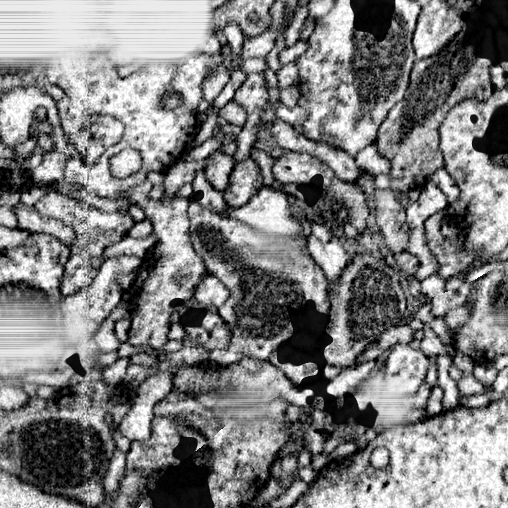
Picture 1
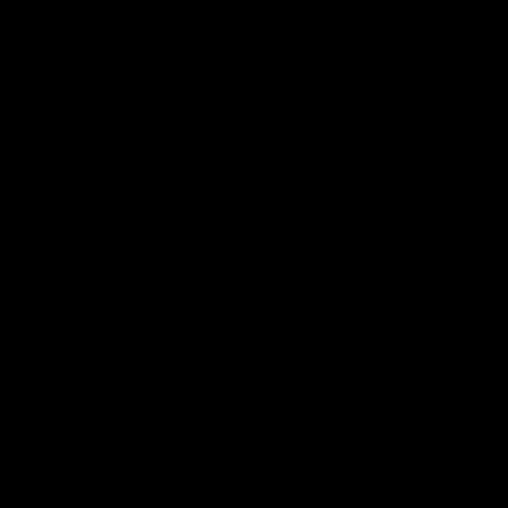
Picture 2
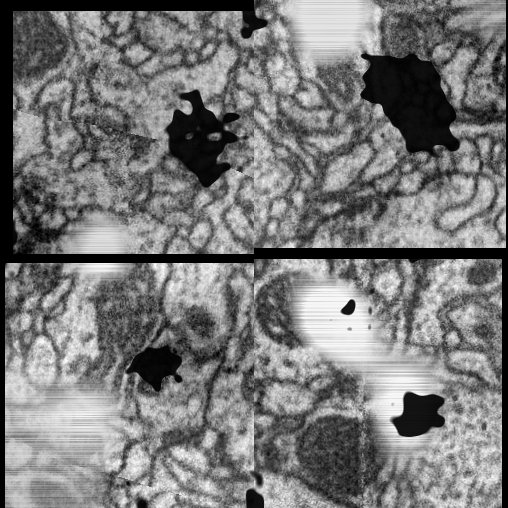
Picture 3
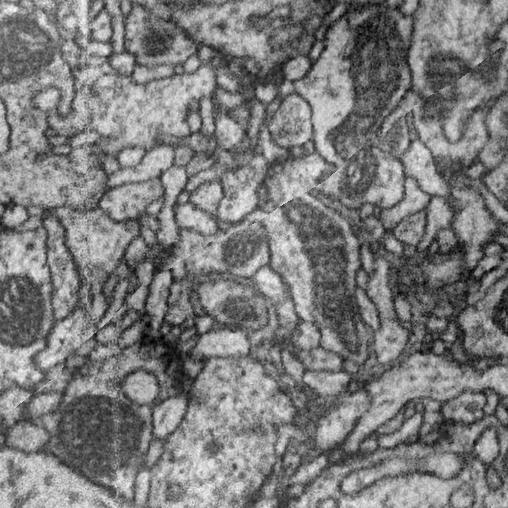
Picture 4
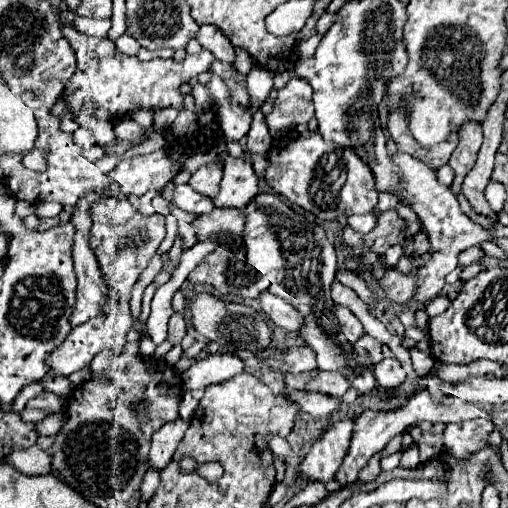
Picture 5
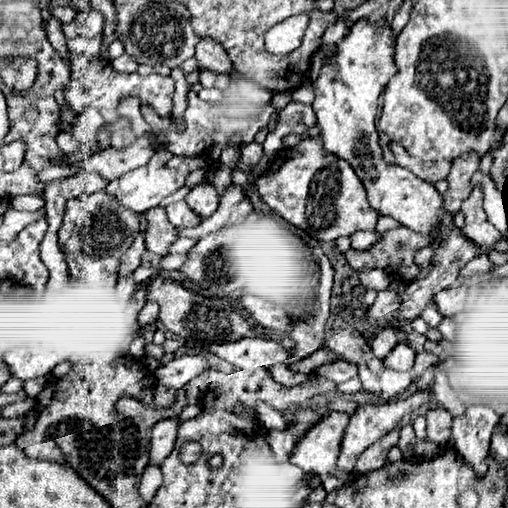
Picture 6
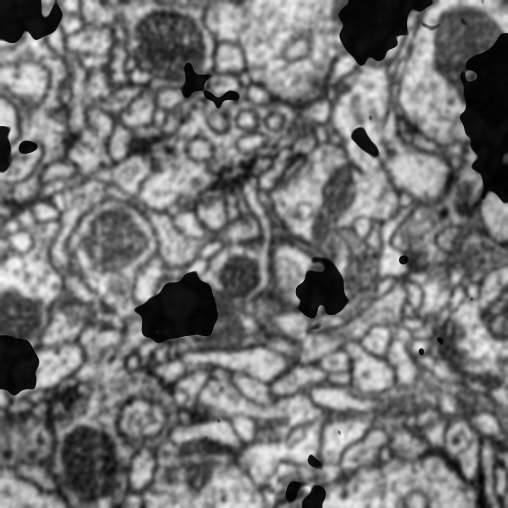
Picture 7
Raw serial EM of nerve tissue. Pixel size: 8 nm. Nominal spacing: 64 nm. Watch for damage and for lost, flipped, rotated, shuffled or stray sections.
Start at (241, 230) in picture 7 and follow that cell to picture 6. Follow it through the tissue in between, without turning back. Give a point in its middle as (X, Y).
(235, 206)

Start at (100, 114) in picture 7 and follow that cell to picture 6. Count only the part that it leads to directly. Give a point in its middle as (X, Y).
(87, 127)

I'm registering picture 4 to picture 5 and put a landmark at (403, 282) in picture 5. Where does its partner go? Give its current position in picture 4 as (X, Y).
(431, 278)

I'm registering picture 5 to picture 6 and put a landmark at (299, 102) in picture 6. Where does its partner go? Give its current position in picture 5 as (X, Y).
(302, 87)

